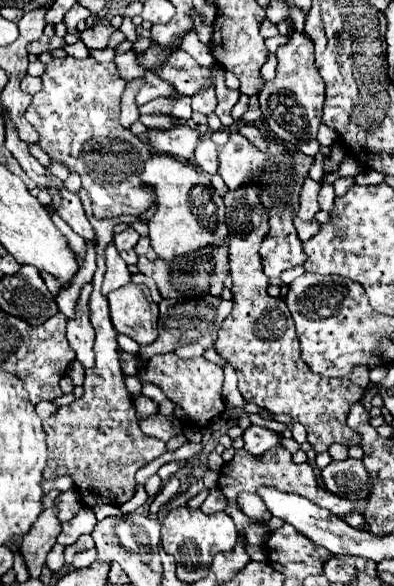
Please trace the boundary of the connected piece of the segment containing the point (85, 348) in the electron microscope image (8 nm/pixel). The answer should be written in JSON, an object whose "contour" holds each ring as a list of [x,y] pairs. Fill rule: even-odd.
{"contour":[[[86,283],[80,291],[76,309],[74,309],[74,319],[68,319],[66,325],[66,337],[76,351],[76,359],[84,365],[84,369],[90,369],[94,365],[94,329],[90,325],[89,318],[89,298],[92,293],[92,283]]]}

